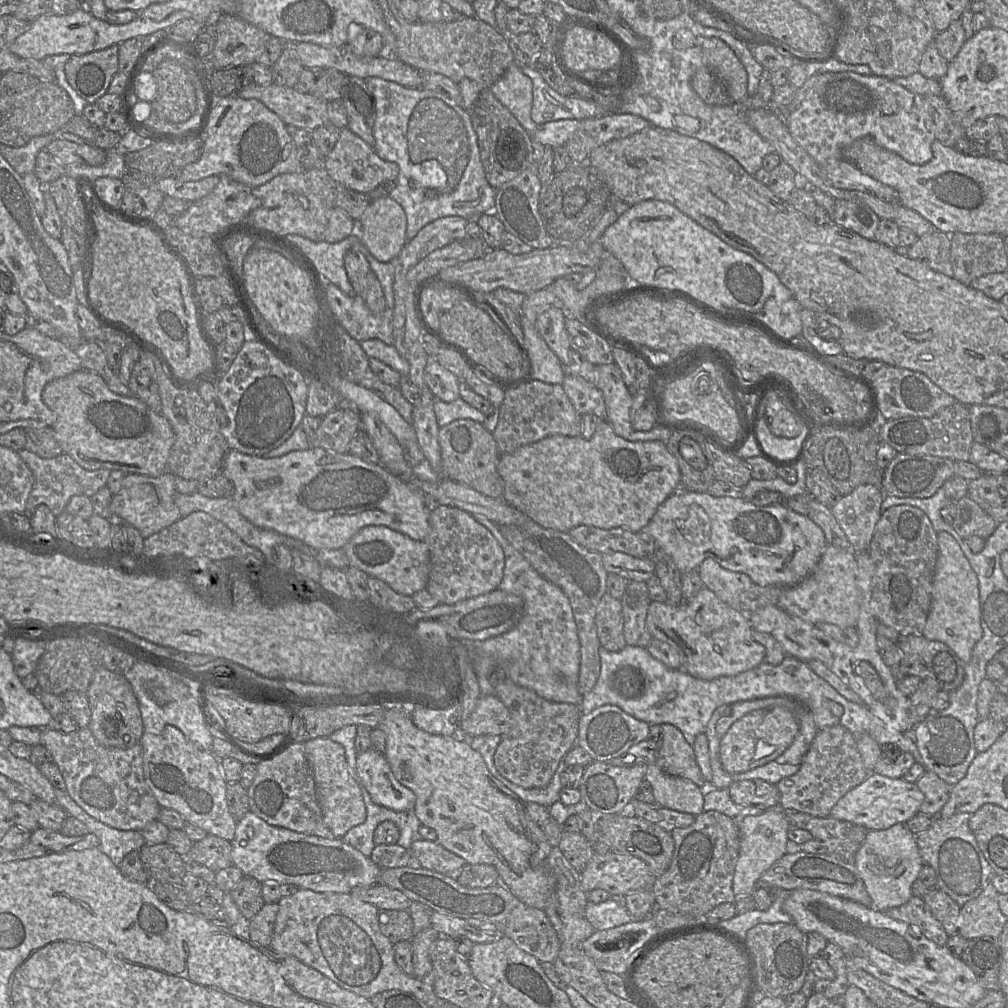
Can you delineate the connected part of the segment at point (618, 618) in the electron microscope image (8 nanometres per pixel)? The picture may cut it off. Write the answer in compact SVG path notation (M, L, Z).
M608 592L596 608L595 624L601 647L607 651L618 652L627 645L623 633L621 600L613 598Z

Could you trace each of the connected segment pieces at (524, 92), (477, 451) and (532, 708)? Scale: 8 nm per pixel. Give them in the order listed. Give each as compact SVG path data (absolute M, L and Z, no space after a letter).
M513 62L507 68L505 73L489 88L497 100L499 100L511 112L511 114L517 119L520 125L531 136L538 126L531 119L533 83L532 80L523 73L522 67L517 62Z
M459 419L440 427L438 441L441 449L442 475L460 482L491 498L502 498L504 483L497 471L500 453L493 434L481 423Z
M498 667L493 668L495 673L494 695L509 710L512 725L507 734L501 735L502 740L494 753L495 767L504 778L522 788L544 788L550 783L566 753L577 743L581 710L579 705L548 701L534 691L515 684L500 671Z

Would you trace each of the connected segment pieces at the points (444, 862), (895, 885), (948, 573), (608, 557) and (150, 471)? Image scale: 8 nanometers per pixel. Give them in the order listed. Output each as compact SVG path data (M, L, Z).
M419 840L412 843L411 855L416 857L422 868L445 875L455 875L467 862L442 847L436 841Z
M899 823L886 830L868 831L864 843L856 853L854 865L872 899L872 907L886 911L911 899L912 884L918 878L924 862L916 835L908 830L906 823Z
M945 531L938 532L938 557L935 564L932 601L922 635L950 647L967 663L975 644L982 637L978 579L956 540Z
M622 552L605 553L601 557L608 574L617 574L629 581L646 582L655 575L651 557L636 558Z
M80 369L65 377L57 378L46 384L42 391L42 401L55 413L56 421L52 428L56 439L61 446L63 453L71 456L82 468L88 471L99 469L121 470L128 474L140 474L150 477L158 477L167 471L167 461L170 455L171 447L174 443L174 433L165 417L161 413L152 411L143 401L134 396L121 396L112 392L95 371L90 369Z

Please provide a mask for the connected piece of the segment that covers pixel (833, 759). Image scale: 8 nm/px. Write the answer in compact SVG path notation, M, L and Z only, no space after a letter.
M843 726L824 728L817 732L799 770L775 785L779 791L779 808L829 817L835 804L869 774L858 750L857 738Z

